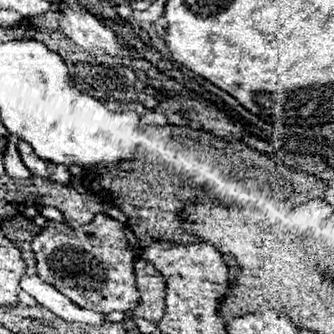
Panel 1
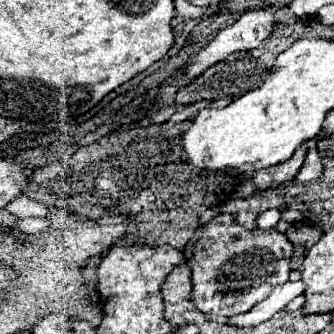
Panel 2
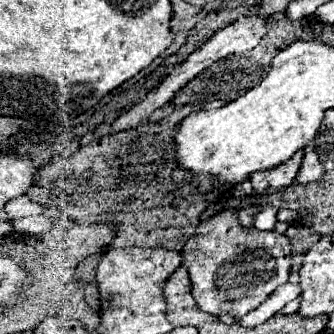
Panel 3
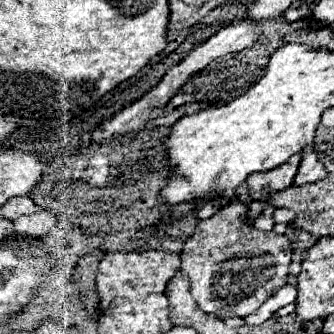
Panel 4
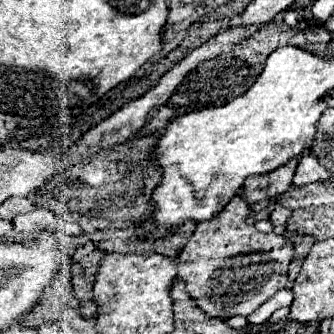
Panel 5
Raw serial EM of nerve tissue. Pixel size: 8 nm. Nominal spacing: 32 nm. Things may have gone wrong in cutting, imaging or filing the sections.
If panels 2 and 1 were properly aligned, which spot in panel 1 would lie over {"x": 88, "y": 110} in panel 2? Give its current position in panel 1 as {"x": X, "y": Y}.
{"x": 252, "y": 112}

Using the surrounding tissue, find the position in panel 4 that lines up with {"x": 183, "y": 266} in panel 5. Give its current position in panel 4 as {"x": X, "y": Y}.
{"x": 183, "y": 266}

